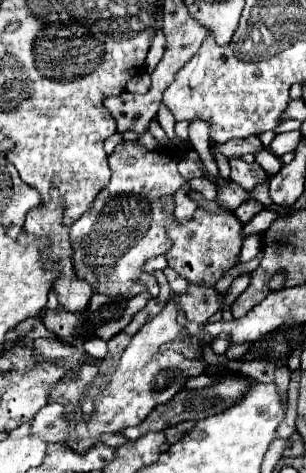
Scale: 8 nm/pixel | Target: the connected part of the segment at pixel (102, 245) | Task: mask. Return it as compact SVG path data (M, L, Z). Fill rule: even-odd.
M125 142L125 146L117 146L115 152L109 156L109 168L111 168L111 180L103 188L103 192L97 196L89 212L85 212L73 226L71 226L71 240L73 240L73 264L79 278L87 280L91 288L99 294L107 296L137 296L145 292L147 288L139 284L139 276L143 272L143 266L149 258L167 254L173 246L167 232L165 232L165 220L173 216L173 194L181 190L187 180L179 174L177 162L167 152L151 152L141 142Z

